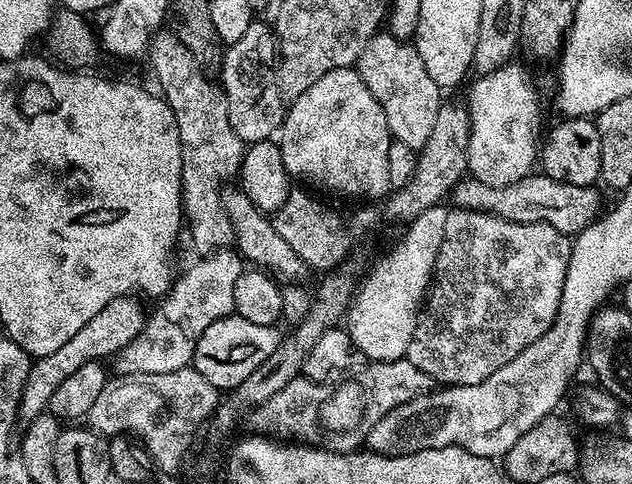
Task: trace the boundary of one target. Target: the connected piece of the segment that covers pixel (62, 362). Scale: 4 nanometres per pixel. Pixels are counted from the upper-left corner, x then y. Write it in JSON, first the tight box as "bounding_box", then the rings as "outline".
{"bounding_box":[19,296,147,424],"outline":[[[126,296],[111,300],[111,304],[107,304],[103,312],[91,316],[91,320],[87,320],[87,324],[83,324],[83,328],[79,328],[79,332],[75,332],[71,340],[67,340],[67,344],[62,344],[56,352],[51,352],[51,356],[43,356],[30,365],[27,384],[23,386],[21,397],[19,418],[22,423],[26,424],[35,420],[35,416],[46,413],[55,388],[59,388],[59,384],[63,384],[67,376],[79,372],[83,364],[101,362],[106,360],[105,358],[112,359],[123,348],[127,348],[127,344],[131,344],[135,336],[139,336],[139,332],[145,326],[147,310],[144,310],[135,299],[136,297]]]}

